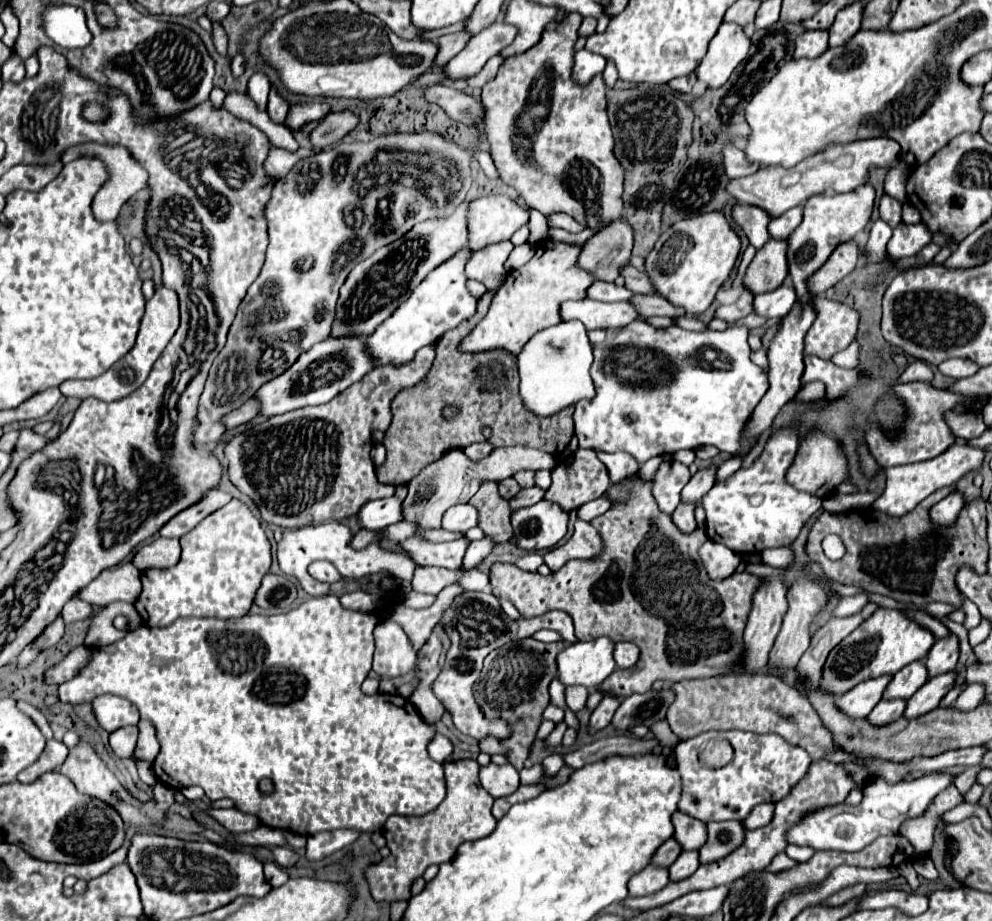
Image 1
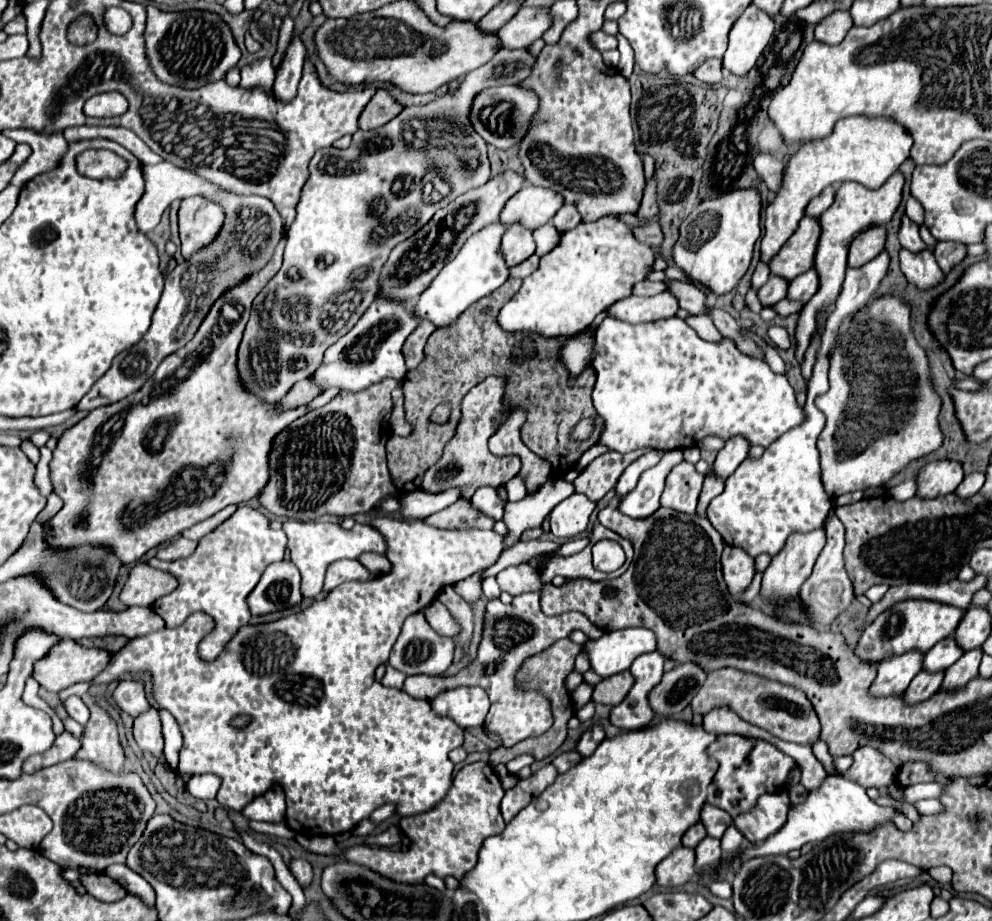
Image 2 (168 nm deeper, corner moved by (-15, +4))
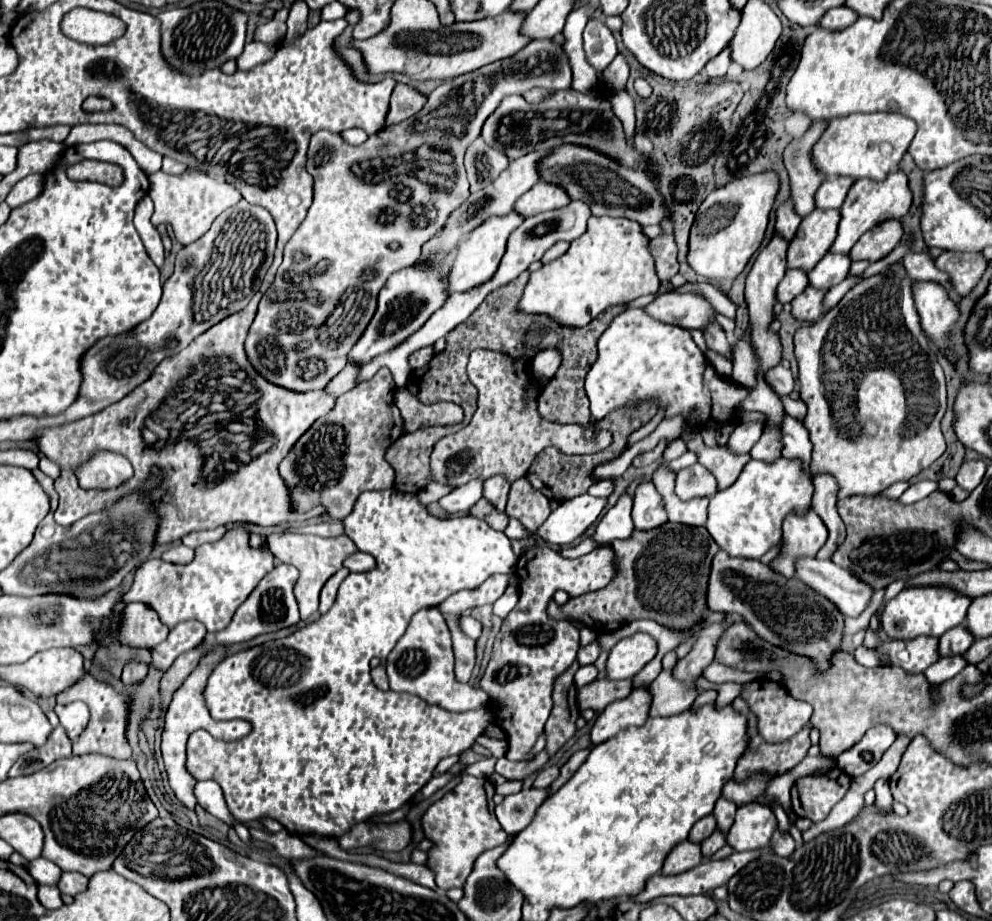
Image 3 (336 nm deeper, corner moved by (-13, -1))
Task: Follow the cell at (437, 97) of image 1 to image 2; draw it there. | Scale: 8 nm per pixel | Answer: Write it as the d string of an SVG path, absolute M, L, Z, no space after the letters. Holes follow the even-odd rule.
M500 86L500 88L488 88L488 92L482 92L476 96L476 104L472 106L472 126L474 130L492 146L508 150L512 146L518 146L522 138L528 134L532 116L536 114L540 106L540 98L532 88L524 86Z

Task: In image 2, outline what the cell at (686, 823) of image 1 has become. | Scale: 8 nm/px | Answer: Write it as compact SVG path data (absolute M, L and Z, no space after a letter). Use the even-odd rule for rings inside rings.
M704 804L704 808L702 808L702 822L704 822L704 826L706 826L710 836L722 838L726 828L732 824L732 816L726 810L716 808L714 804Z

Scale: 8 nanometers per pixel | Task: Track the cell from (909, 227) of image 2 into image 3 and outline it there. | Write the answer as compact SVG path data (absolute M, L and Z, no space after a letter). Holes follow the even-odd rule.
M908 251L906 257L904 257L904 267L906 267L906 273L912 277L912 281L936 281L940 285L944 285L950 293L950 297L954 301L958 301L960 297L952 291L950 283L948 283L948 275L938 271L934 267L934 259L928 255L928 253L914 253L914 251Z

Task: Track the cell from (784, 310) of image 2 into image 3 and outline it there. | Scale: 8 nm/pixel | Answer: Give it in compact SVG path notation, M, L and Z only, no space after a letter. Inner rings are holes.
M806 287L794 301L792 301L792 315L800 321L818 321L822 315L822 297L826 291L816 291Z

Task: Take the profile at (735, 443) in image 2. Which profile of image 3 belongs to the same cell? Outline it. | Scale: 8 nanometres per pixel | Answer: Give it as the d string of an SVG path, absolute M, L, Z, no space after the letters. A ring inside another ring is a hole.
M742 423L734 429L726 447L732 449L734 455L748 455L754 443L760 439L762 429L762 423Z

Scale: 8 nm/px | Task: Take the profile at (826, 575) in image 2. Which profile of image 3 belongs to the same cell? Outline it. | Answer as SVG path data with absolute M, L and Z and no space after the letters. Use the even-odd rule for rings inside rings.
M814 475L814 499L812 499L812 509L818 513L818 517L824 521L828 529L828 541L826 545L818 551L816 557L826 557L830 559L838 545L842 545L846 537L844 523L836 511L836 481L830 475Z

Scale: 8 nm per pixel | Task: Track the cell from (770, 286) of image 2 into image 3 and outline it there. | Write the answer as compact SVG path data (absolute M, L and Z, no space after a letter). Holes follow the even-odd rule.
M790 269L786 271L784 279L780 281L778 289L776 289L776 299L778 303L790 303L796 295L800 295L804 289L808 287L808 277L804 271L800 269Z

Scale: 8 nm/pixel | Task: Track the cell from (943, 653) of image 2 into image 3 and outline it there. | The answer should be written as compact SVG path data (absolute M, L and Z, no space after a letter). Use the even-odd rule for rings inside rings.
M960 625L960 627L954 627L950 631L946 631L942 637L940 637L940 643L938 643L938 655L940 657L956 657L956 655L964 655L966 649L972 645L974 637L968 633L966 625Z

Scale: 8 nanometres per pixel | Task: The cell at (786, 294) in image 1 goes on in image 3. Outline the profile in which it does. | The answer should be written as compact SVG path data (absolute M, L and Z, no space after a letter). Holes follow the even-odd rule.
M826 253L818 265L808 273L808 281L810 285L814 285L814 289L832 289L834 285L838 285L850 267L850 257L848 255L834 255L834 253Z

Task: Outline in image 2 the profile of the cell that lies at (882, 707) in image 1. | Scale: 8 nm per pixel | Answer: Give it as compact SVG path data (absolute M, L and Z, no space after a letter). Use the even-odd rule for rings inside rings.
M944 670L940 672L920 672L908 686L908 690L904 692L904 698L906 702L914 704L914 702L924 702L928 700L928 696L936 694L936 690L940 690L940 684L942 684L942 678L944 678Z

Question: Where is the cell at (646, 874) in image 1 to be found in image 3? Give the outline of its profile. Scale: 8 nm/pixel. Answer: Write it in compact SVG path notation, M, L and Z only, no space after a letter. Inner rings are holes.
M682 841L670 851L670 857L666 857L666 865L662 867L662 873L666 875L676 875L694 869L702 861L700 855L700 845L692 841Z

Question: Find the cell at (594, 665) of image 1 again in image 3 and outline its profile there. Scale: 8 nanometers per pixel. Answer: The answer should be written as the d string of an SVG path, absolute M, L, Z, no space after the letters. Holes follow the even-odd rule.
M634 633L618 641L606 659L606 679L634 679L656 655L656 641L646 633Z

